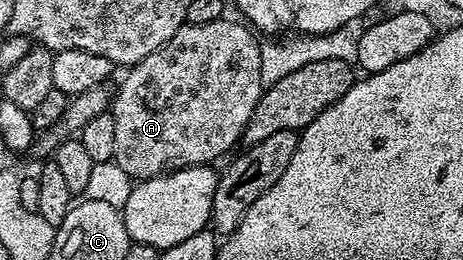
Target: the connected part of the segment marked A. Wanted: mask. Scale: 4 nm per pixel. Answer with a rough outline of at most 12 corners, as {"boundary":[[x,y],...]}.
{"boundary":[[184,24],[111,101],[134,182],[209,165],[259,103],[261,46]]}

